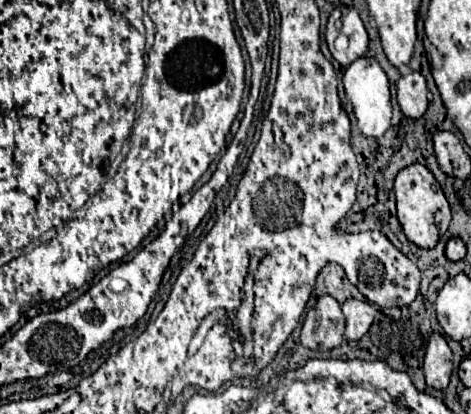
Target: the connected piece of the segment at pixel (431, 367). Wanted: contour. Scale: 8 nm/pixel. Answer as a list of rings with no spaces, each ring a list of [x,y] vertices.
[[[433,334],[427,344],[427,354],[423,362],[425,382],[429,388],[445,390],[453,370],[453,354],[447,346],[447,340],[441,334]]]

